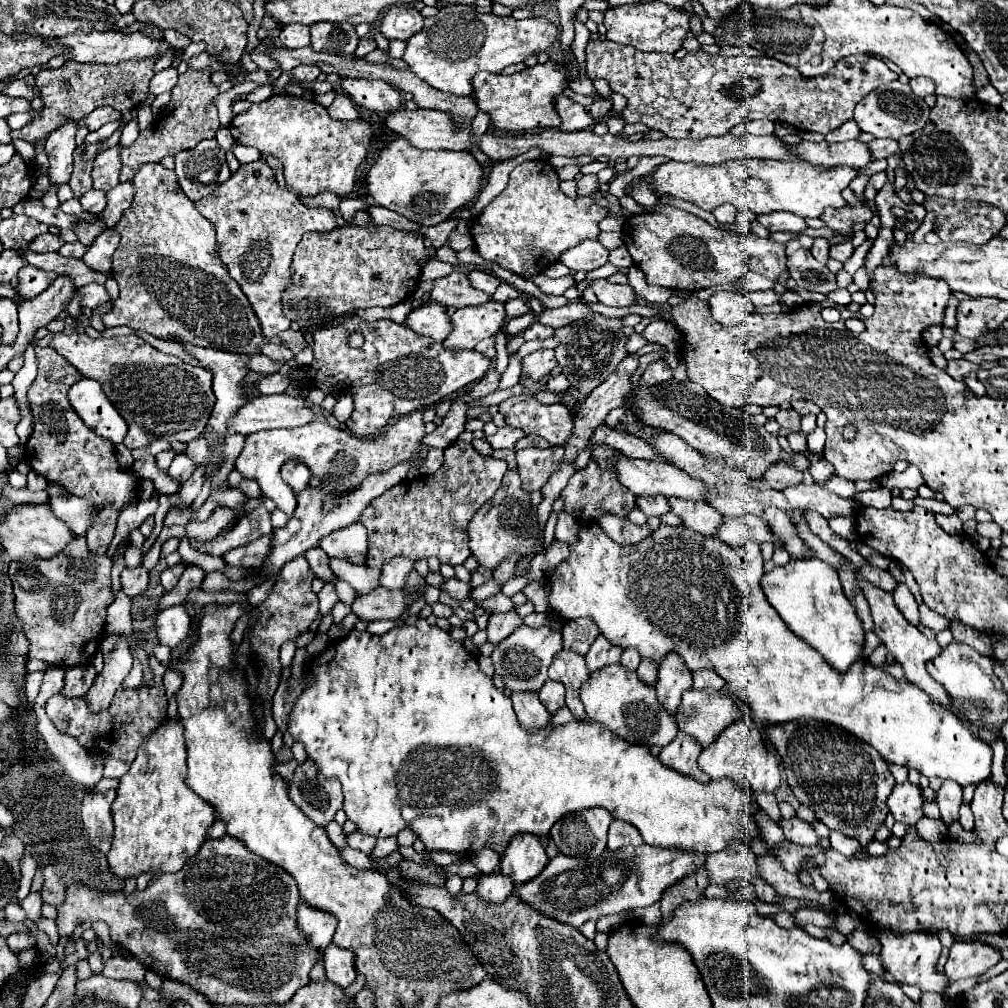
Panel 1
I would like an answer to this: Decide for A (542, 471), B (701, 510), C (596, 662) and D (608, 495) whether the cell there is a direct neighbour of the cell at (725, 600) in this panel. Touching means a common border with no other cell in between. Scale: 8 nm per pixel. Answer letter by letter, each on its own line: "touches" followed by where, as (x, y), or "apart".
A: apart
B: touches (697, 530)
C: touches (611, 642)
D: touches (588, 524)

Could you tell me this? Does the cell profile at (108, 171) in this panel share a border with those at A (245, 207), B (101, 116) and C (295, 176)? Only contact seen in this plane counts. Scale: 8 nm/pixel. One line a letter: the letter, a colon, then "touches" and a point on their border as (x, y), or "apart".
A: apart
B: apart
C: apart

